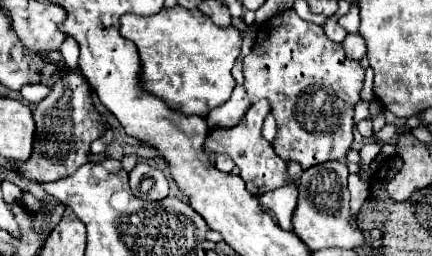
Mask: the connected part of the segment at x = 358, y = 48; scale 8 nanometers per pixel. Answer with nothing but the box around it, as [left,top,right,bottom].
[342,33,366,61]

